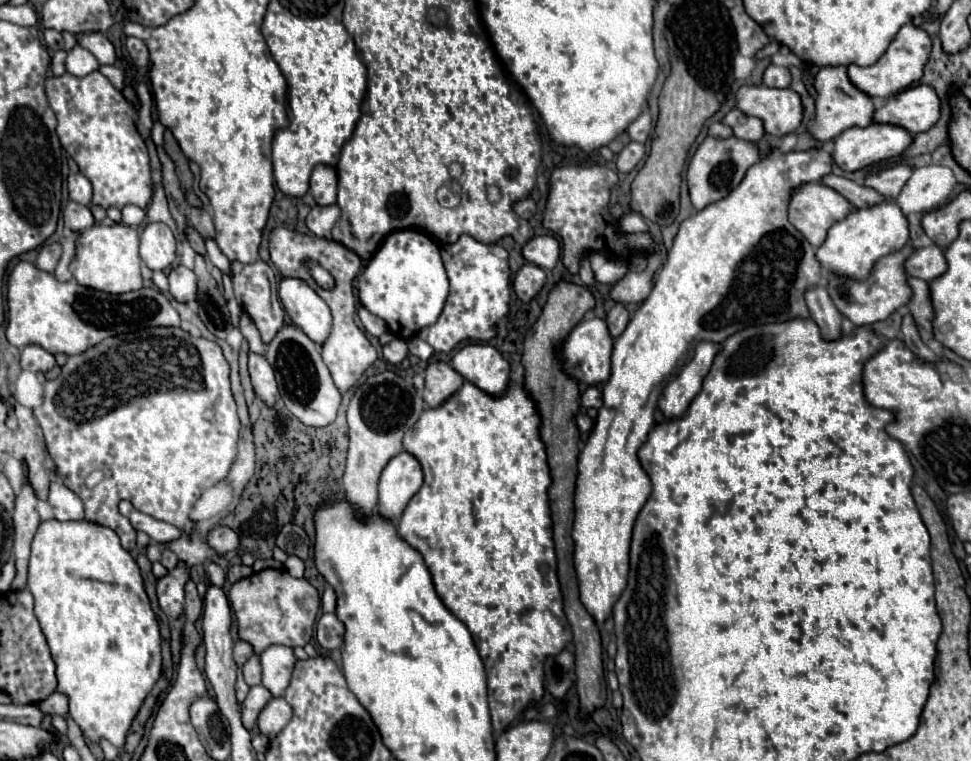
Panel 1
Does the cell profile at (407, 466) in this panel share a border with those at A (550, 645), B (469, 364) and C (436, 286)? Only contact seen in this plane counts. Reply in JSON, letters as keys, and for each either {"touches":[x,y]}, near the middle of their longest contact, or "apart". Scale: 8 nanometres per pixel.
{"A":{"touches":[422,483]},"B":"apart","C":"apart"}

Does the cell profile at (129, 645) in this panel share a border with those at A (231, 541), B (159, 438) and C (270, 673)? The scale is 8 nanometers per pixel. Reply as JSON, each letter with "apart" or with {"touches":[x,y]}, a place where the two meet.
{"A":"apart","B":{"touches":[111,529]},"C":"apart"}

